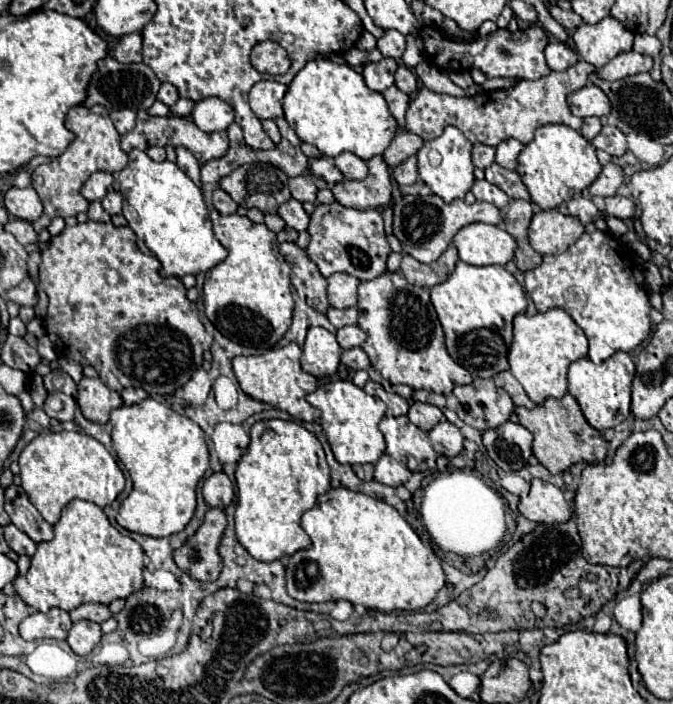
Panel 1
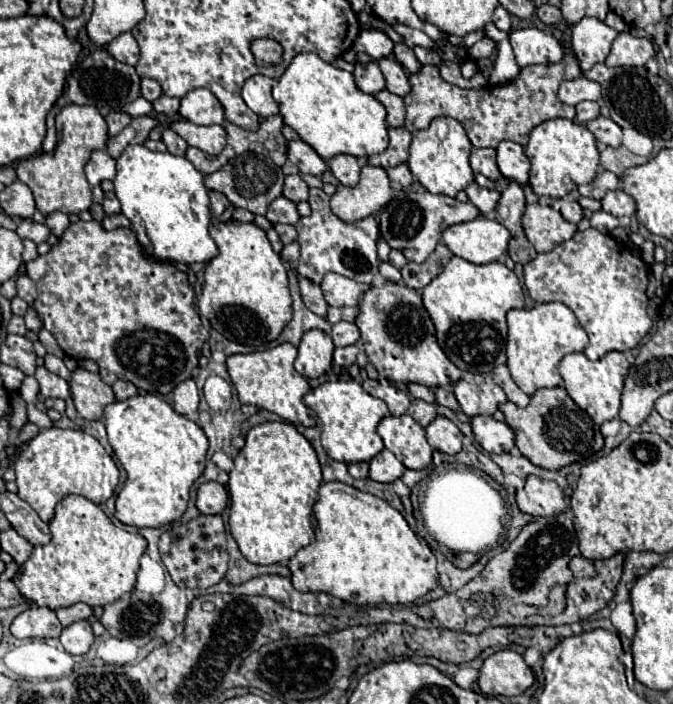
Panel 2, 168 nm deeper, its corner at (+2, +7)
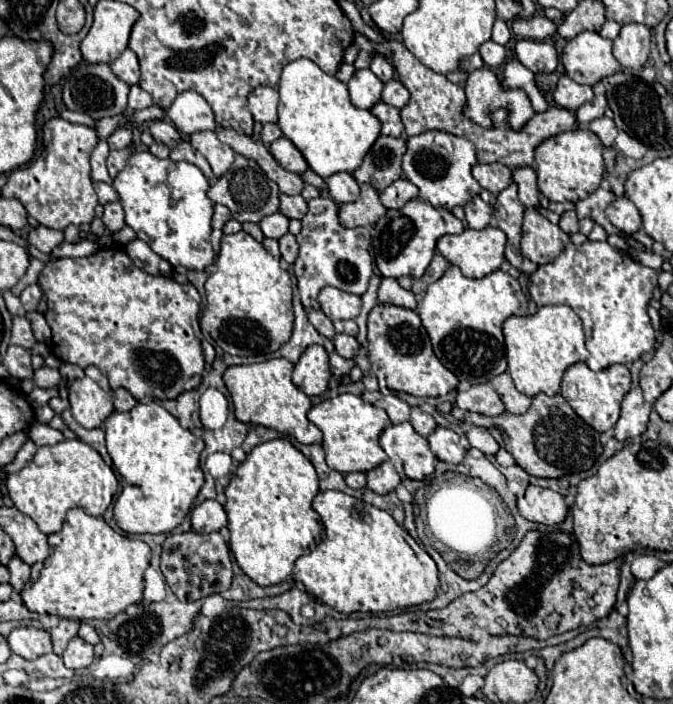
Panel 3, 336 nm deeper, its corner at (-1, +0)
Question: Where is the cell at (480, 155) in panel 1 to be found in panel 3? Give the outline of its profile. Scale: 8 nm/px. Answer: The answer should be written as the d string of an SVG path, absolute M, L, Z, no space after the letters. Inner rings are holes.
M477 164L473 168L473 178L493 196L497 196L511 184L511 176L511 170L503 164Z

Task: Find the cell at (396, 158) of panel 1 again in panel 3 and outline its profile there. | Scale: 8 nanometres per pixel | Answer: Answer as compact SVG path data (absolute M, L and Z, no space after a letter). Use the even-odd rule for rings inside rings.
M379 136L371 150L365 154L361 166L353 172L357 182L371 184L377 192L383 192L391 182L401 178L401 158L405 140Z

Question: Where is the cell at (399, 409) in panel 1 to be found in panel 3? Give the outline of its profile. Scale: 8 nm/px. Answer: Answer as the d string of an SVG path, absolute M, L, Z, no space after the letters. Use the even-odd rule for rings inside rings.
M369 394L369 398L373 400L375 406L383 408L389 416L389 420L393 424L399 424L399 422L407 422L409 420L409 404L403 402L401 398L397 398L395 394L389 394L389 396L383 396L383 394Z

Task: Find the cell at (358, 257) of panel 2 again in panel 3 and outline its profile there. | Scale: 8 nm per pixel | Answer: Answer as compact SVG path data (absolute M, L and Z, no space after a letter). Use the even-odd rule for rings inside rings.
M331 198L309 200L309 212L303 216L303 228L297 234L299 256L295 260L297 288L305 310L317 308L317 294L323 286L335 286L343 292L363 296L373 276L373 260L369 256L369 230L367 228L343 228L339 222L339 204Z

